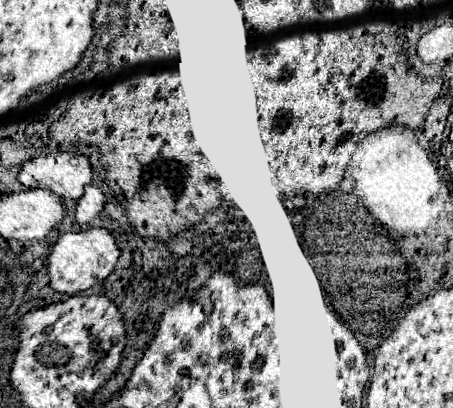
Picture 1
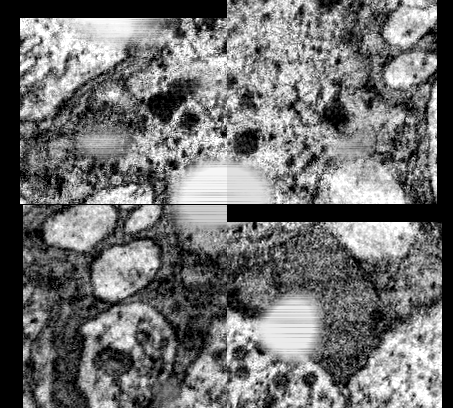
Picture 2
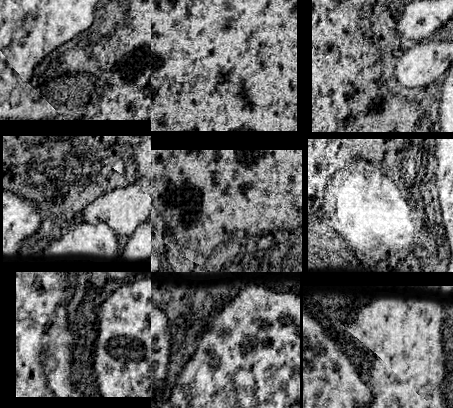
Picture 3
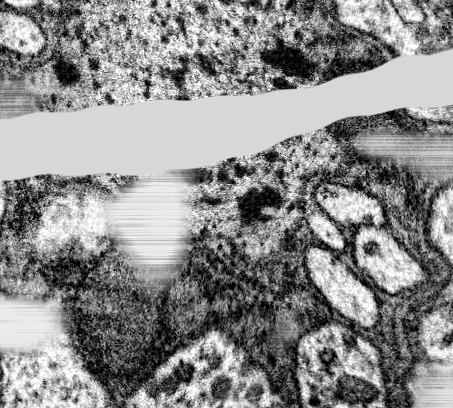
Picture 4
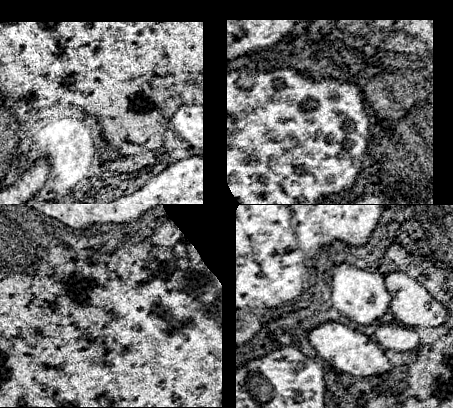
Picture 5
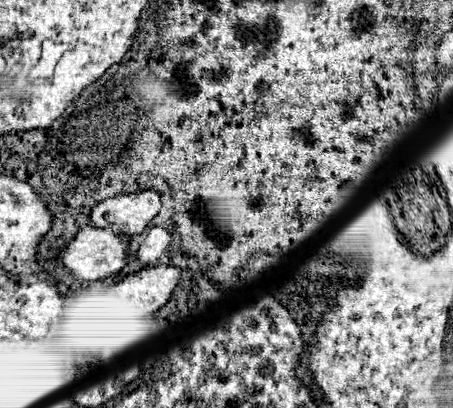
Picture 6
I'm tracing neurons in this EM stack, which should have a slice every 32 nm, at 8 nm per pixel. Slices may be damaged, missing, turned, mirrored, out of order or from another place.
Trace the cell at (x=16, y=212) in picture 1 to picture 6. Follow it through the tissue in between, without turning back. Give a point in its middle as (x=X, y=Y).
(x=97, y=253)

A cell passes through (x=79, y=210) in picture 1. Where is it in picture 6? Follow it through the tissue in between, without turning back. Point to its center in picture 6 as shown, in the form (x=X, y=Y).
(x=158, y=242)

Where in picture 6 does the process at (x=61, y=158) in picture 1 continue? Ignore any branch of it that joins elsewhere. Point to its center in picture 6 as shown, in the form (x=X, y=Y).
(x=126, y=215)

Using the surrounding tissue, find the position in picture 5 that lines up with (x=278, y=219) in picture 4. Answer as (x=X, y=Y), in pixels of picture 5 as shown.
(x=428, y=369)

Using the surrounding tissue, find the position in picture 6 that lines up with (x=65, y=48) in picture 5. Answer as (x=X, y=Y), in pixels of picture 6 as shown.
(x=316, y=171)

